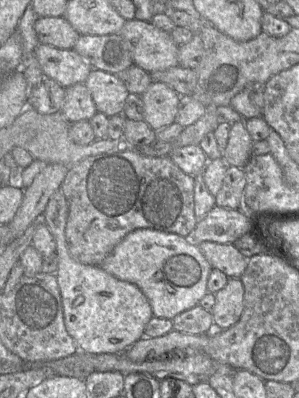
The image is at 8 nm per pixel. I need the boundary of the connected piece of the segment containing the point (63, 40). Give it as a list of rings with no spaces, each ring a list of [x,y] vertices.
[[[41,17],[34,23],[40,44],[59,49],[73,49],[80,34],[62,17]]]

